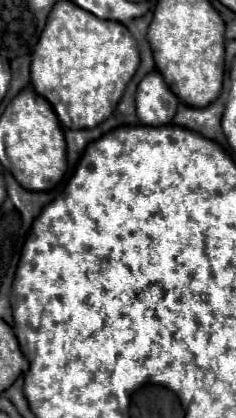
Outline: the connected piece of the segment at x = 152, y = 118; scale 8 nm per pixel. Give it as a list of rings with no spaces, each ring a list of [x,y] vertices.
[[[153,71],[137,85],[137,117],[143,125],[169,125],[175,117],[179,99],[169,91],[161,73]]]

